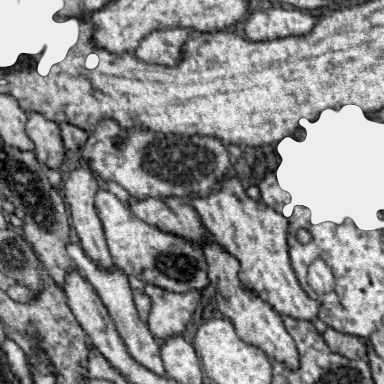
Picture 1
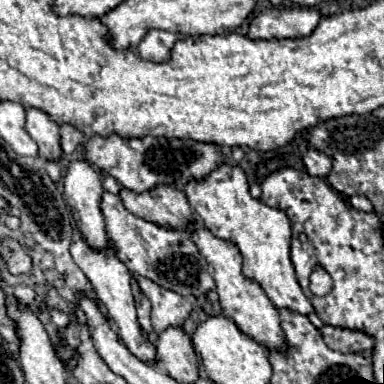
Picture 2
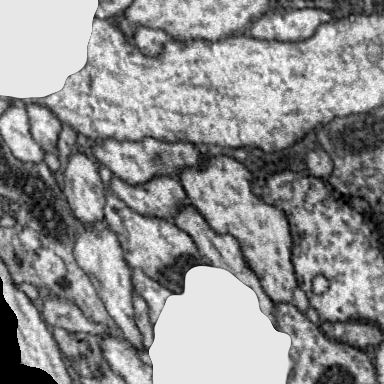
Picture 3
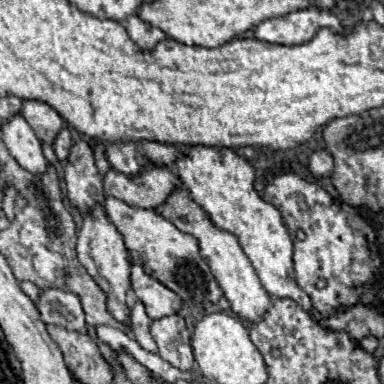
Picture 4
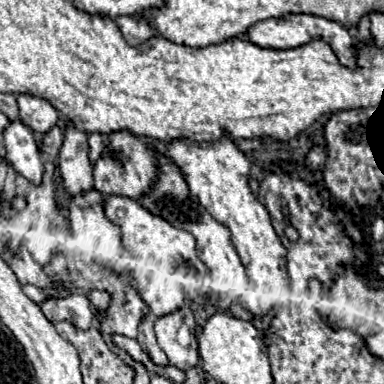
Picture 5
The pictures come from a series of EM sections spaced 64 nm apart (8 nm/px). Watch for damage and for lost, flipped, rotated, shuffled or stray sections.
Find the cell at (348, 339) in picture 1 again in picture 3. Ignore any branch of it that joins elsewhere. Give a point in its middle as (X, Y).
(363, 334)

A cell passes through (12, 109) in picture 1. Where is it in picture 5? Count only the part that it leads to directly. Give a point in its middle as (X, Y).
(22, 150)

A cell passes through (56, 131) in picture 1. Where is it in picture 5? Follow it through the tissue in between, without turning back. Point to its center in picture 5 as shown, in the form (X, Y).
(39, 116)

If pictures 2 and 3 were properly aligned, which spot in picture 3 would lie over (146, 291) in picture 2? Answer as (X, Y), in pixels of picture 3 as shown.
(146, 291)

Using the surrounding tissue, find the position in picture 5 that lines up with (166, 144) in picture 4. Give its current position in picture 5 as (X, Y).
(160, 142)

